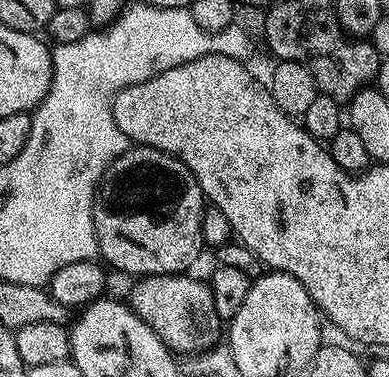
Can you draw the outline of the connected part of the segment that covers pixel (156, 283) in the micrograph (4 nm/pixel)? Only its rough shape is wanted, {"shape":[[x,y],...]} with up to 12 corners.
{"shape":[[192,273],[145,275],[131,311],[173,356],[221,342],[214,293]]}

